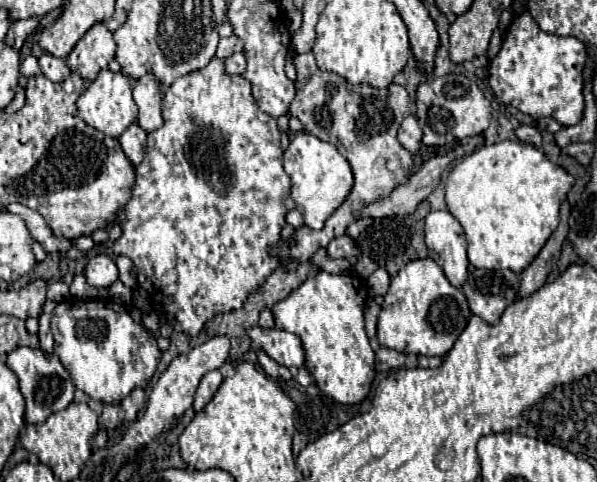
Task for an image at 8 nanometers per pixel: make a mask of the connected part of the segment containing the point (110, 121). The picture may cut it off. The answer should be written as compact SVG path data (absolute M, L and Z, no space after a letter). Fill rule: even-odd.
M101 70L99 76L91 82L91 86L79 96L77 100L77 112L79 118L101 130L103 134L109 134L113 138L119 138L129 124L133 124L137 120L137 106L131 98L131 82L127 76L123 76L121 72L111 72L111 70Z

